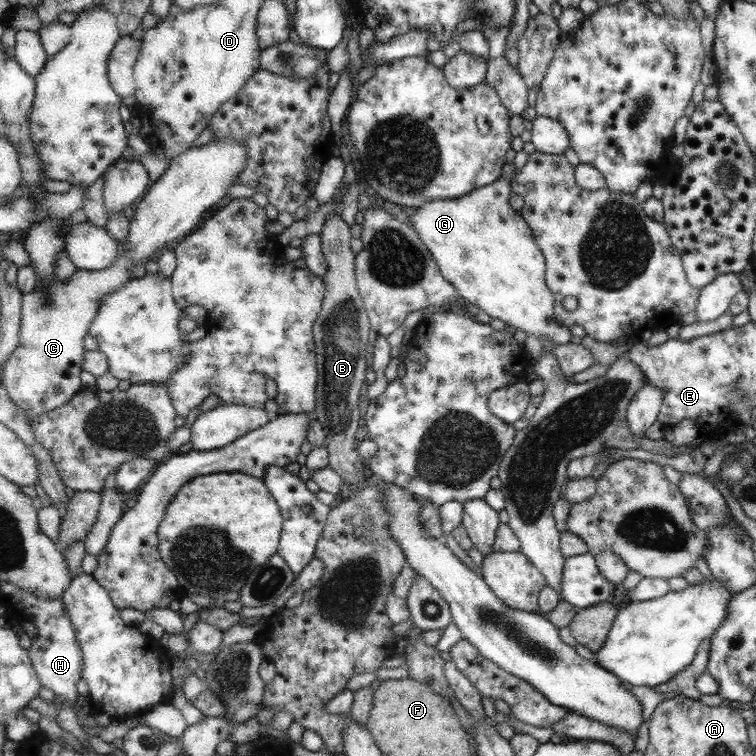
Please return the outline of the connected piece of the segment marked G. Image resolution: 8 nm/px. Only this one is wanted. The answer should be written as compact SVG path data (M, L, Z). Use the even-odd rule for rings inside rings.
M505 164L501 178L496 183L474 188L457 199L430 200L413 208L414 214L410 216L409 224L436 261L440 275L456 288L465 305L475 305L491 319L509 324L510 330L522 330L541 339L547 337L556 345L569 343L569 330L557 324L553 317L554 300L544 283L544 256L537 248L527 222L509 204L513 193L509 182L514 175L513 164Z

